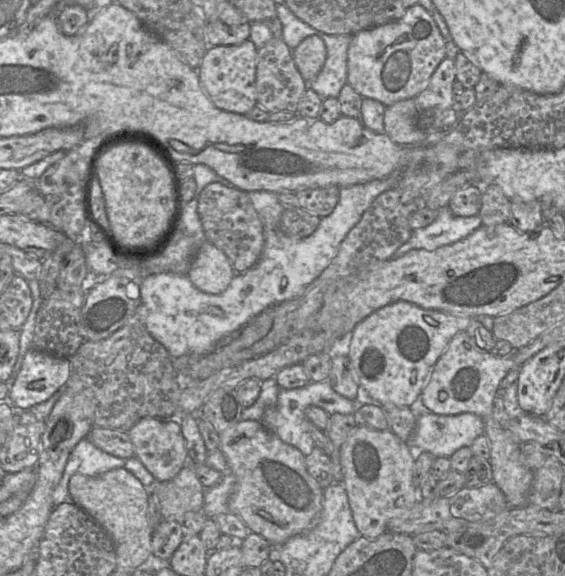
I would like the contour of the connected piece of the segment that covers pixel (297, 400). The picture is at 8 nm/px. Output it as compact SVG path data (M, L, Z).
M329 381L313 382L296 389L280 388L276 409L266 409L261 423L272 433L277 435L283 442L300 450L308 456L314 449L314 441L308 432L308 419L305 410L309 406L317 406L325 410L329 415L340 413L353 415L361 406L356 400L350 400L335 392Z

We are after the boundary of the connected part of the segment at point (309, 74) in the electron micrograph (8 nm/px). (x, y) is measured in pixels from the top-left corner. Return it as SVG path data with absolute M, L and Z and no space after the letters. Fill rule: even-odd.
M317 35L308 36L293 49L293 58L304 80L312 81L323 68L327 58L324 41Z

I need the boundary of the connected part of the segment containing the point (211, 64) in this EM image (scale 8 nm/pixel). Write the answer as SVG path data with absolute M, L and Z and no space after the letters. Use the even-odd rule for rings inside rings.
M249 39L237 45L209 47L206 51L197 73L202 92L220 110L248 115L257 105L257 51Z

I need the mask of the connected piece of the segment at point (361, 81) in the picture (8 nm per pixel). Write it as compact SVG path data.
M411 6L397 21L360 31L352 36L348 48L347 83L363 98L371 98L386 107L420 94L441 61L446 57L446 40L433 16L423 6Z

